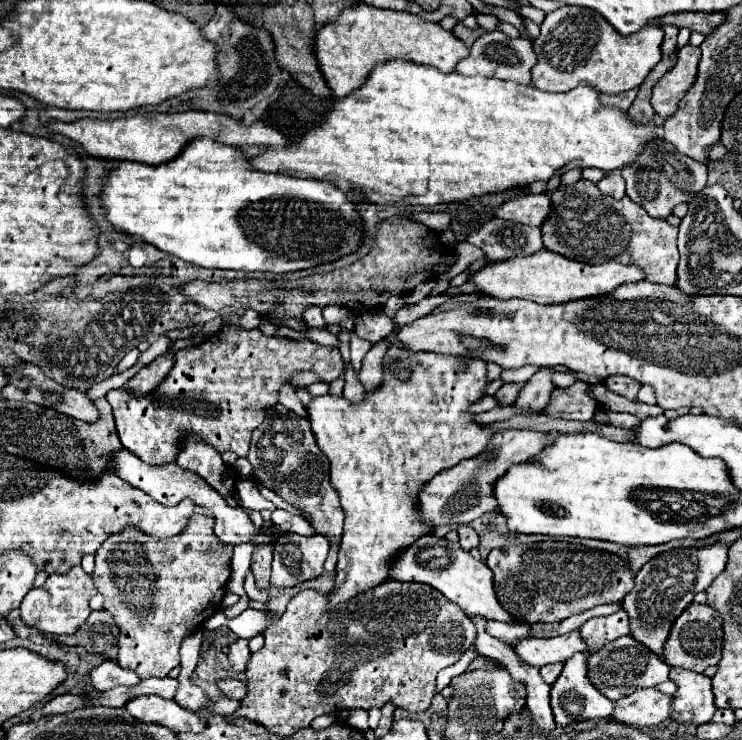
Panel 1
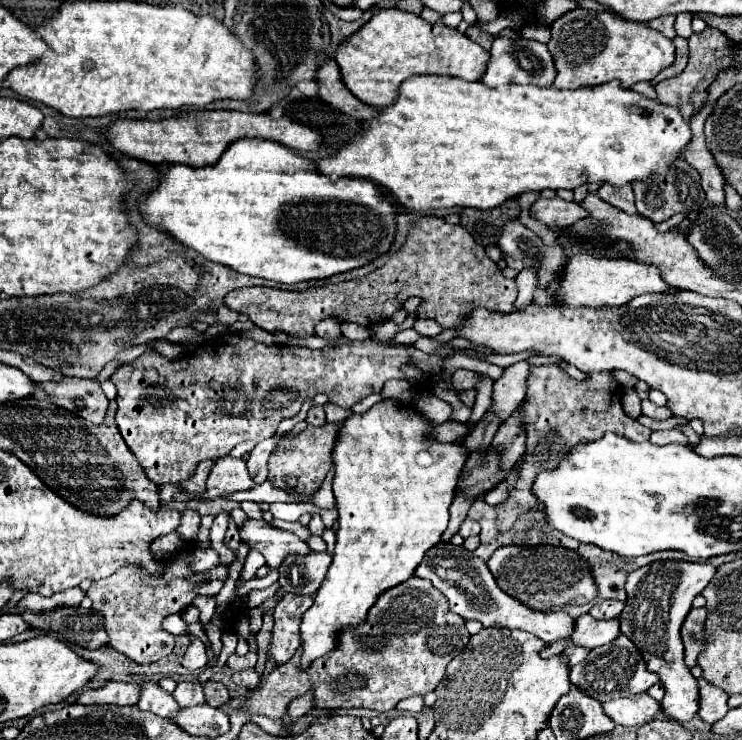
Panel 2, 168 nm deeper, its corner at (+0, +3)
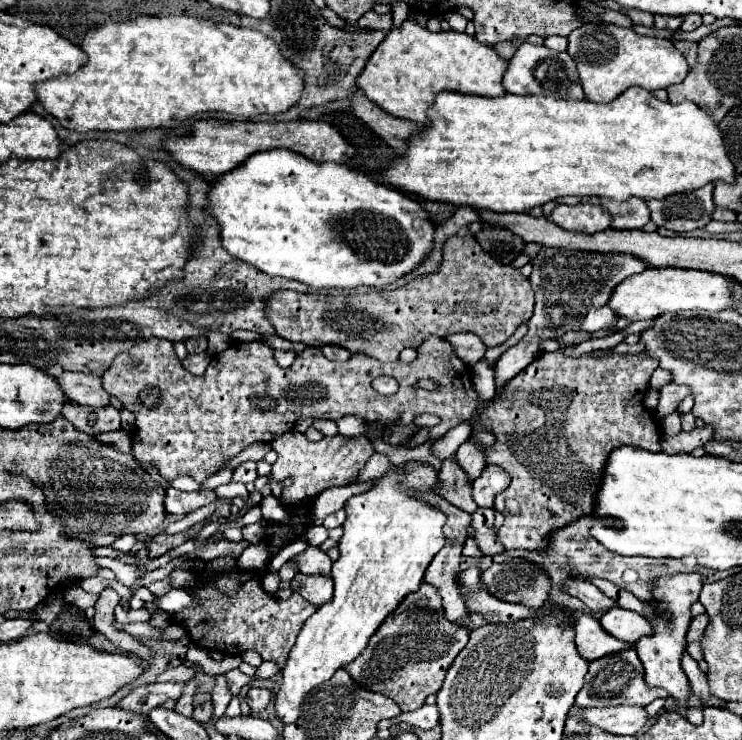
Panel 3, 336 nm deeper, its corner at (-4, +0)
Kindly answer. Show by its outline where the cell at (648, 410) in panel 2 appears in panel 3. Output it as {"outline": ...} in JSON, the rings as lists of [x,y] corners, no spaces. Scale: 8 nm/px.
{"outline":[[[671,412],[669,416],[663,418],[663,426],[665,426],[665,434],[677,434],[677,430],[681,430],[681,416],[677,412]]]}

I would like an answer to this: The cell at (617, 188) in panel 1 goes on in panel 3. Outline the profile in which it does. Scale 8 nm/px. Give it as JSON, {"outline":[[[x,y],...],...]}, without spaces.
{"outline":[[[629,198],[625,202],[601,200],[601,206],[611,214],[611,226],[615,230],[641,230],[649,222],[649,208],[641,198]]]}

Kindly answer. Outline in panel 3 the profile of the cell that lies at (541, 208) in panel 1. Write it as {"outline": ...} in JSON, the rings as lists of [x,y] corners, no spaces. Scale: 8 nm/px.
{"outline":[[[583,202],[575,206],[559,204],[553,208],[553,212],[547,218],[563,230],[581,232],[581,234],[593,234],[609,228],[611,224],[609,214],[599,204],[593,202]]]}

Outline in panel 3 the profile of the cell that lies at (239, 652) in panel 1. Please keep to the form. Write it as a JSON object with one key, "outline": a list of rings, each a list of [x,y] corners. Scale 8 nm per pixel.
{"outline":[[[251,686],[245,700],[247,700],[247,704],[251,706],[251,710],[263,710],[263,708],[269,704],[269,700],[271,700],[271,690]]]}

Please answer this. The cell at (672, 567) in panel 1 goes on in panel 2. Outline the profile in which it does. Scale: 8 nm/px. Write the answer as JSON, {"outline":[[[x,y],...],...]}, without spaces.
{"outline":[[[655,561],[649,563],[637,571],[633,571],[627,577],[627,601],[625,601],[625,609],[619,615],[621,621],[621,633],[627,635],[637,649],[641,651],[645,665],[651,673],[657,673],[663,687],[665,687],[665,697],[661,701],[661,709],[667,715],[667,719],[679,721],[679,723],[687,723],[693,719],[693,715],[699,709],[699,687],[697,687],[697,679],[691,675],[691,671],[687,669],[685,661],[683,661],[683,643],[681,643],[681,635],[679,629],[687,617],[687,613],[691,611],[691,601],[709,585],[709,581],[715,575],[715,567],[711,567],[709,563],[685,563],[685,561]]]}

